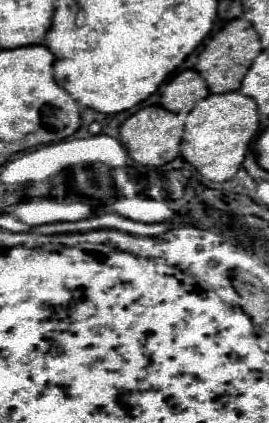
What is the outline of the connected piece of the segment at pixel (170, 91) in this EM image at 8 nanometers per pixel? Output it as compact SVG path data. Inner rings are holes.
M184 70L172 78L162 94L162 106L170 112L190 112L192 106L210 92L196 70Z

